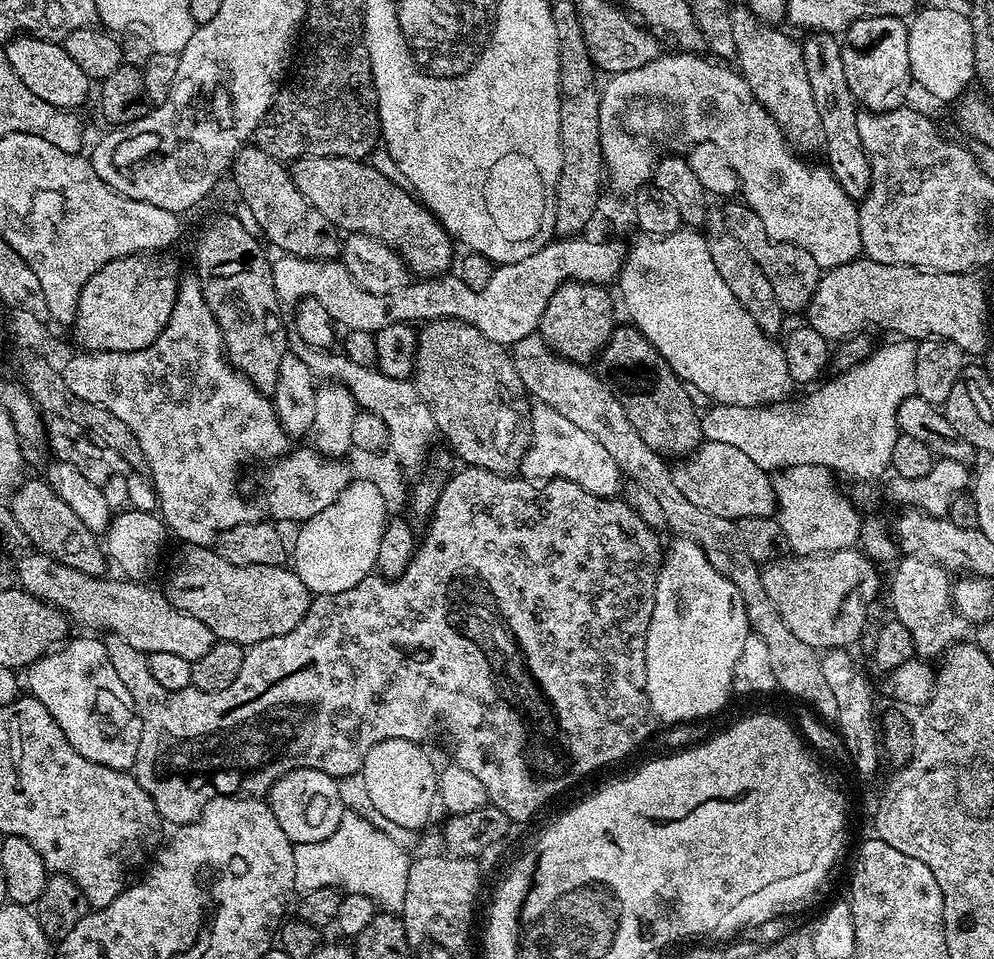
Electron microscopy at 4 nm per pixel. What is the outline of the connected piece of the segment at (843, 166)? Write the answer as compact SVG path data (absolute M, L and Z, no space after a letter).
M813 31L803 37L802 47L804 61L806 62L806 78L810 78L810 90L814 93L814 106L818 106L818 119L822 121L822 134L824 135L824 147L822 155L825 156L826 167L832 177L842 186L842 190L854 201L861 201L870 190L872 181L872 167L868 161L866 150L862 146L862 138L858 134L858 107L854 94L850 94L850 86L846 82L846 73L842 70L841 41L831 32Z

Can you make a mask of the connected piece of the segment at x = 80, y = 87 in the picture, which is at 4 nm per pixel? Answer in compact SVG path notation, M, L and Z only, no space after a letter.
M21 34L5 43L2 48L14 74L22 78L22 86L30 90L30 94L38 94L42 102L50 102L50 106L79 109L79 104L88 96L90 81L86 74L82 74L74 63L74 58L66 54L63 43L51 40L40 40L37 36Z

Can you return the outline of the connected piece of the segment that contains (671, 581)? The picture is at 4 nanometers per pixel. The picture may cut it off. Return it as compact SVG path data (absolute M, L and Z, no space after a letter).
M676 538L672 545L667 545L666 551L662 556L662 567L660 577L656 583L656 601L654 602L654 614L650 618L650 626L646 630L646 690L650 698L653 717L657 721L665 720L665 725L678 725L685 722L703 721L703 716L712 716L724 703L728 696L733 695L732 679L734 678L734 666L738 662L738 654L742 654L742 646L750 634L750 625L744 600L740 596L740 591L720 573L714 565L706 558L706 554L697 544L687 538Z

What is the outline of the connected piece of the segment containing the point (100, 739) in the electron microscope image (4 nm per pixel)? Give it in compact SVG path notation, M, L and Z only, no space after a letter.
M69 639L66 646L57 647L55 650L43 656L41 660L35 660L33 664L27 669L28 684L26 680L27 691L38 702L42 702L42 706L46 706L46 710L50 710L50 714L54 718L54 722L58 722L58 726L62 726L62 734L66 734L66 738L70 742L70 746L74 746L74 750L78 750L78 754L82 754L82 758L90 758L90 762L98 762L102 766L110 766L119 772L126 772L135 769L136 755L138 754L138 742L142 734L142 722L140 715L136 713L134 702L130 698L130 690L126 690L126 686L122 686L122 678L118 678L114 666L110 663L110 654L106 654L106 646L103 639L97 640L75 640Z

